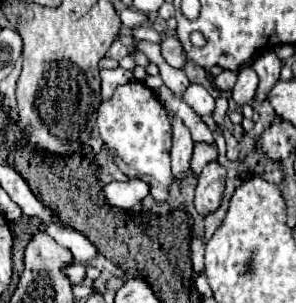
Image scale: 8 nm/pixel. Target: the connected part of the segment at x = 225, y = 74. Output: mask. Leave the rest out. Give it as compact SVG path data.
M224 69L221 74L215 77L215 82L222 91L231 91L236 80L237 75L228 69Z

